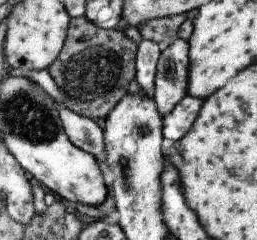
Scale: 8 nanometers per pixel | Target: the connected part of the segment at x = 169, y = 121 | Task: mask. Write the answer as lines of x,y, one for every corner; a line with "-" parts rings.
186,94
168,113
161,116
163,140
175,142
183,138
191,128
201,103
201,99
196,99

